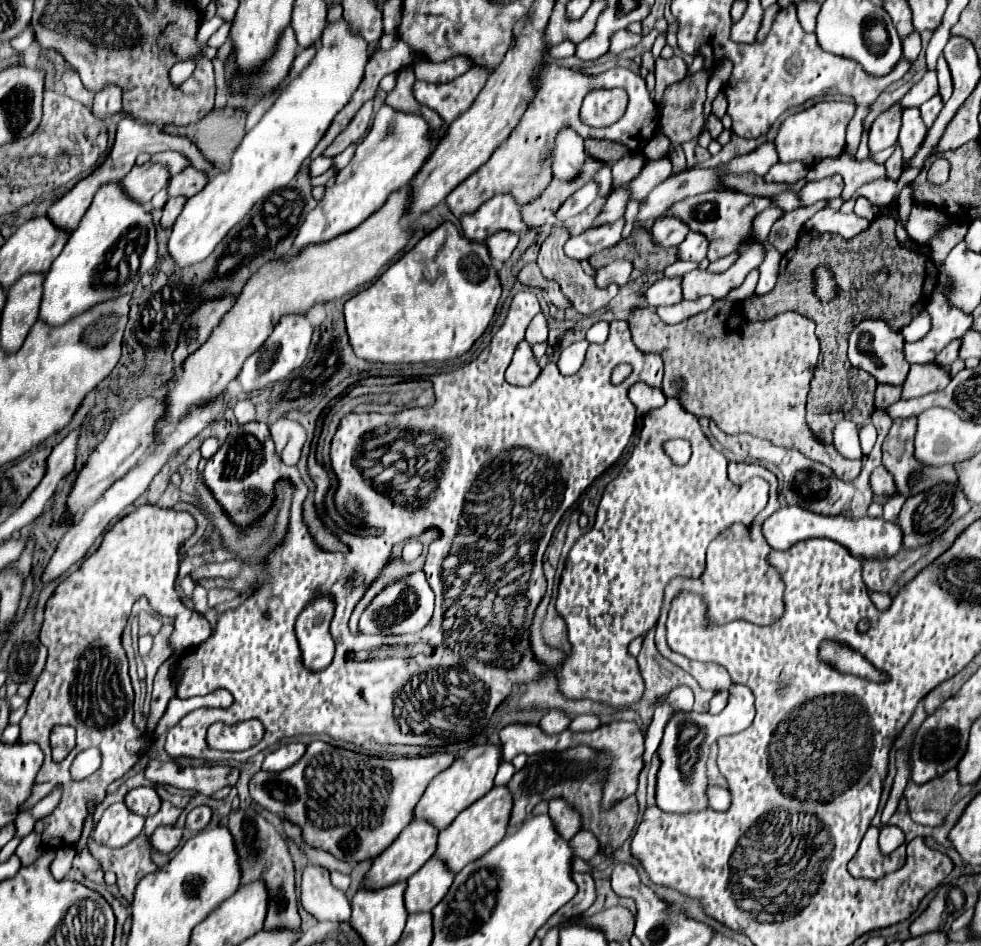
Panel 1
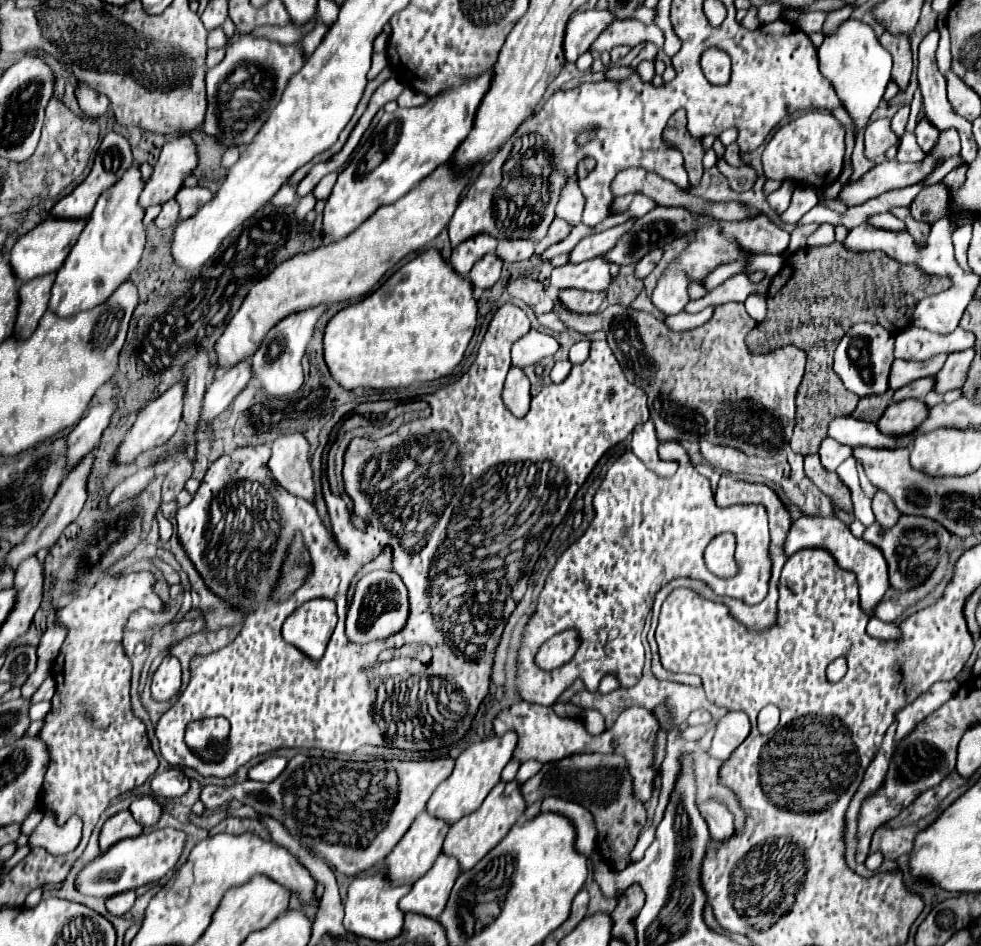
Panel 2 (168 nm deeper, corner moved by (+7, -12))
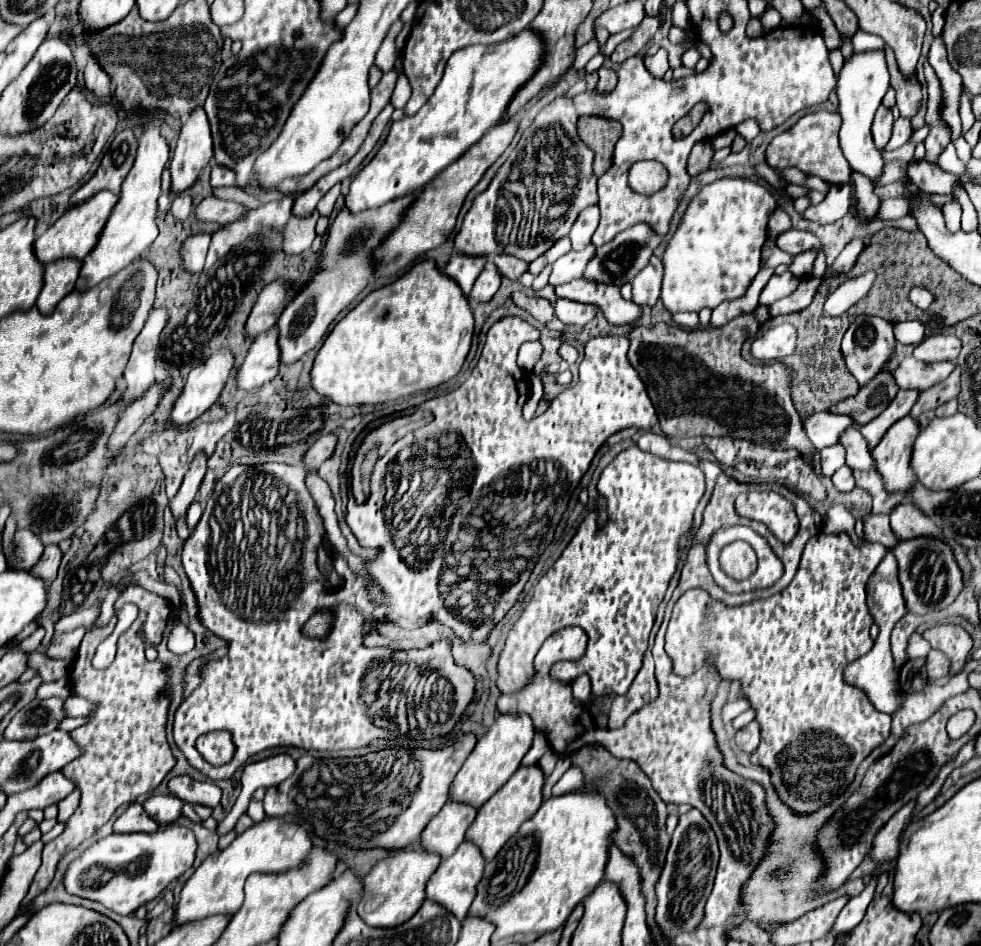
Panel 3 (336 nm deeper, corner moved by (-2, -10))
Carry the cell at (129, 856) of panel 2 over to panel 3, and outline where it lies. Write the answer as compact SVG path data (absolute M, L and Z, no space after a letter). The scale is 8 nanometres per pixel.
M176 824L158 828L152 834L110 834L72 860L64 874L64 888L74 896L100 902L108 910L128 916L146 902L158 898L172 880L192 868L194 852L194 834Z

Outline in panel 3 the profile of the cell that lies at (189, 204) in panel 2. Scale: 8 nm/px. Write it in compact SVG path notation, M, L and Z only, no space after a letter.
M208 196L204 198L194 210L192 214L198 218L198 220L204 220L204 222L216 222L220 226L228 226L232 222L238 222L242 218L246 218L248 210L238 204L238 202L230 202L230 200L220 200L216 196Z

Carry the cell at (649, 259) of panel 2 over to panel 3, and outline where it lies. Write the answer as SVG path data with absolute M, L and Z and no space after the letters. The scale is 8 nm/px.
M652 256L648 266L632 280L632 302L638 306L654 306L660 300L662 282L662 262Z

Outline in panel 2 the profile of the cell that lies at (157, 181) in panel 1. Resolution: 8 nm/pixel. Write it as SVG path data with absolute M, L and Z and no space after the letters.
M177 138L163 146L157 164L153 166L151 178L145 182L145 188L139 196L141 208L153 204L165 204L177 194L183 184L183 178L193 172L197 166L197 152L191 138Z

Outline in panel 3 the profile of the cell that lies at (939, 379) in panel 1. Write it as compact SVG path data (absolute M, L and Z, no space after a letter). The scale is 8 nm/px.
M904 416L888 428L880 444L874 448L876 472L882 478L884 490L888 494L908 494L916 484L914 472L910 468L912 442L918 436L920 428L914 418Z

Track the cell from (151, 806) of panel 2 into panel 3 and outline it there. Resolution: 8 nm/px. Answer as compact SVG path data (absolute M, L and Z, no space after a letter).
M164 794L164 796L150 796L144 802L144 810L150 814L150 818L154 818L160 826L168 826L172 822L176 822L182 816L182 800L178 796L172 794Z

